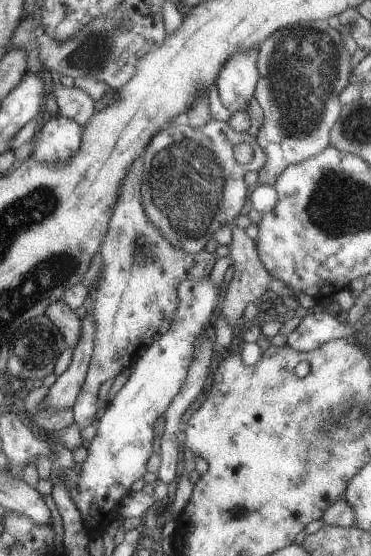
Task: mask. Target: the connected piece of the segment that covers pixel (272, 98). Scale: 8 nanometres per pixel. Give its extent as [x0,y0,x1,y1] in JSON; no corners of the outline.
[253,20,351,183]

